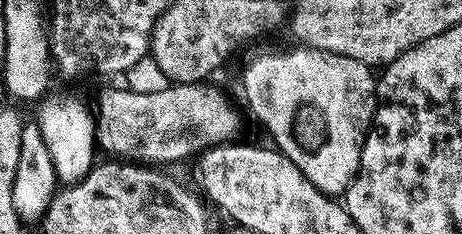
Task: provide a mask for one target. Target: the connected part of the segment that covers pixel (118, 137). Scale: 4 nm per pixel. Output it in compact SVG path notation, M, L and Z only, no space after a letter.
M177 82L175 84L164 84L164 85L168 85L168 86L162 87L161 90L119 90L118 87L112 86L109 88L109 90L104 90L101 92L101 94L100 94L100 107L98 107L98 108L95 107L94 117L96 120L96 140L97 140L99 149L101 151L105 150L105 152L108 153L105 155L119 156L121 159L124 159L124 160L137 160L137 161L140 161L141 163L144 163L144 164L164 164L164 163L160 163L160 162L172 162L175 160L175 158L184 158L187 156L188 153L191 152L191 150L197 149L196 151L199 151L201 148L207 148L213 144L219 144L221 142L230 142L230 141L233 141L233 139L235 139L237 137L237 135L239 135L236 133L238 133L240 130L240 114L238 111L236 111L235 104L232 103L231 100L228 99L227 96L224 95L223 92L219 90L218 87L208 86L208 85L212 85L212 84L205 84L204 82Z

